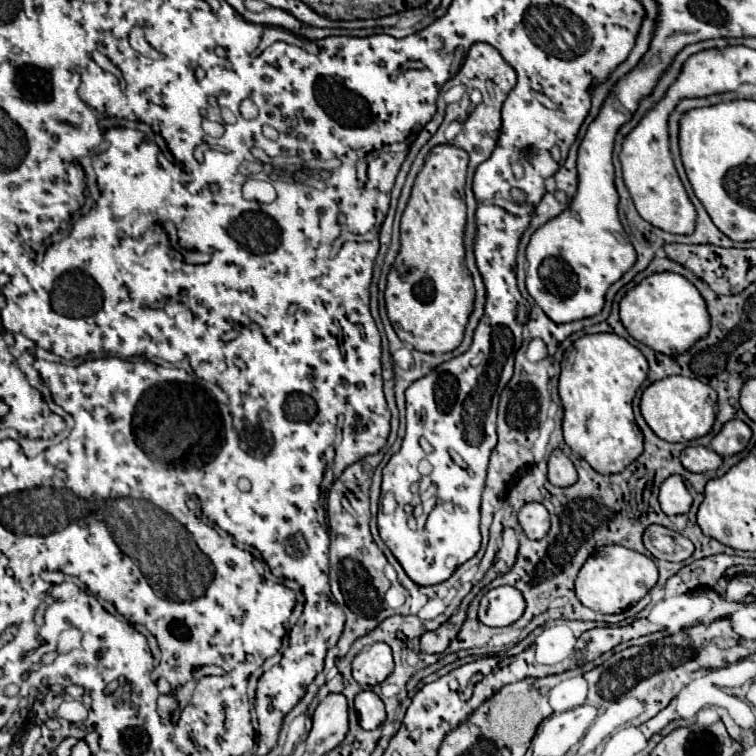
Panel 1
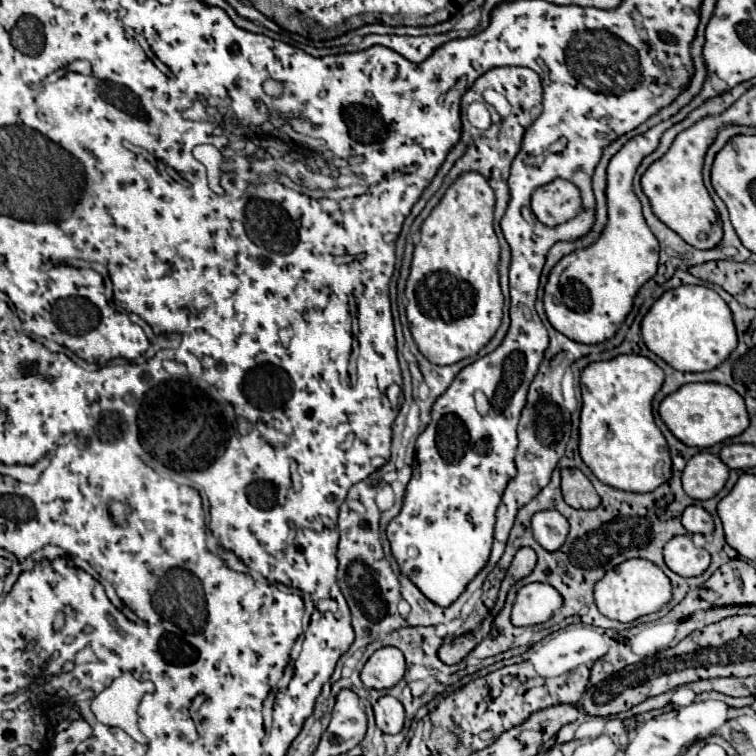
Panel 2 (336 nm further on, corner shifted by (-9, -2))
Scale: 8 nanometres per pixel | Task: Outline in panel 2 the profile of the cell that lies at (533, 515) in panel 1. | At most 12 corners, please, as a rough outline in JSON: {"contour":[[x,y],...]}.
{"contour":[[557,510],[531,520],[533,538],[549,552],[559,550],[569,522]]}

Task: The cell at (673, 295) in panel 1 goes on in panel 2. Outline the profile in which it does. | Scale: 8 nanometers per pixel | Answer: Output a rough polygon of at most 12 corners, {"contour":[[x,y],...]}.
{"contour":[[713,288],[667,290],[641,338],[681,372],[713,370],[737,346]]}

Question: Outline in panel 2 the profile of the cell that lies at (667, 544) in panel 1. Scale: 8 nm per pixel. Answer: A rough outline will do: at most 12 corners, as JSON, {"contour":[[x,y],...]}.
{"contour":[[675,536],[665,564],[679,576],[699,576],[711,556],[691,536]]}

